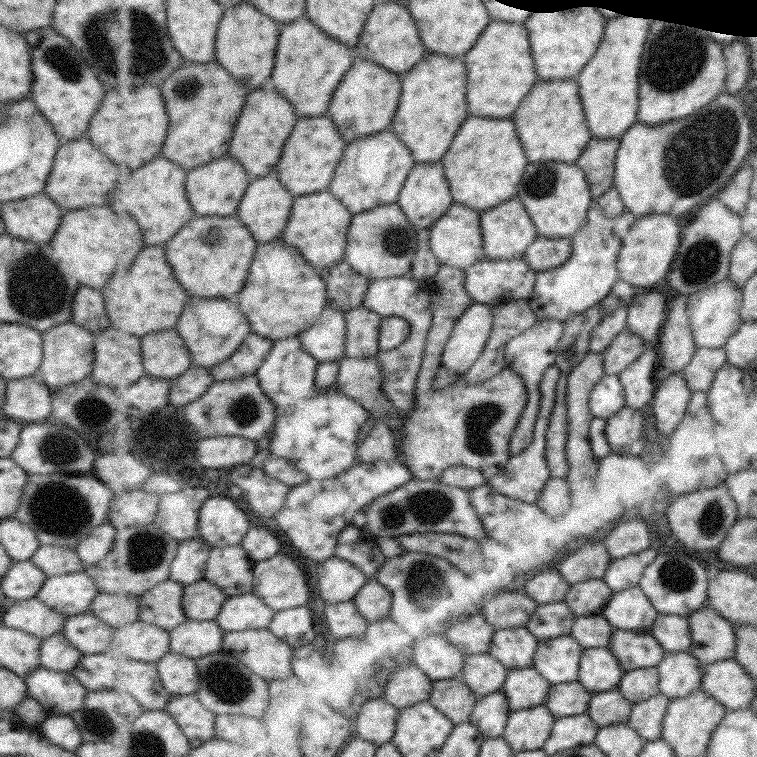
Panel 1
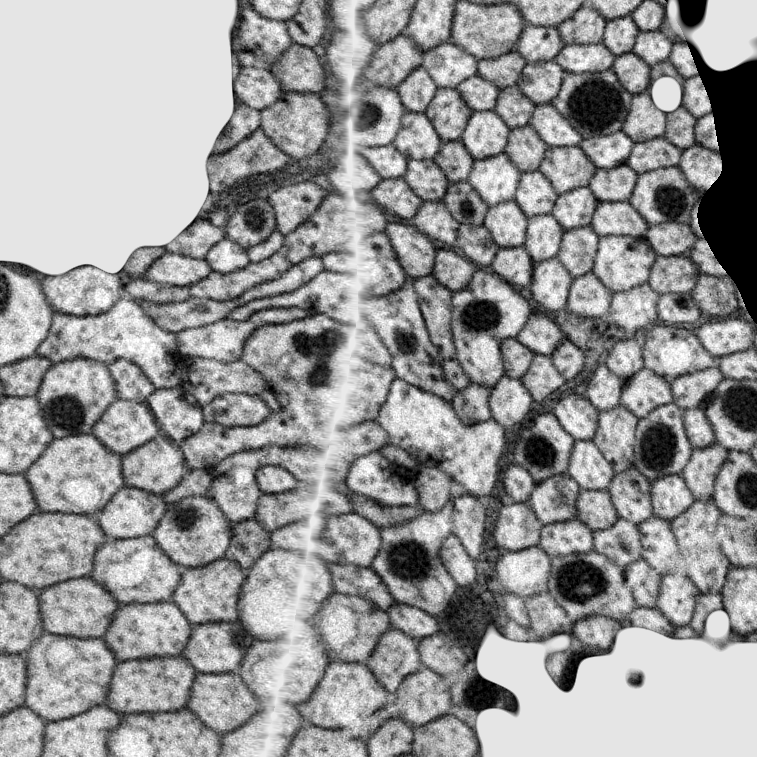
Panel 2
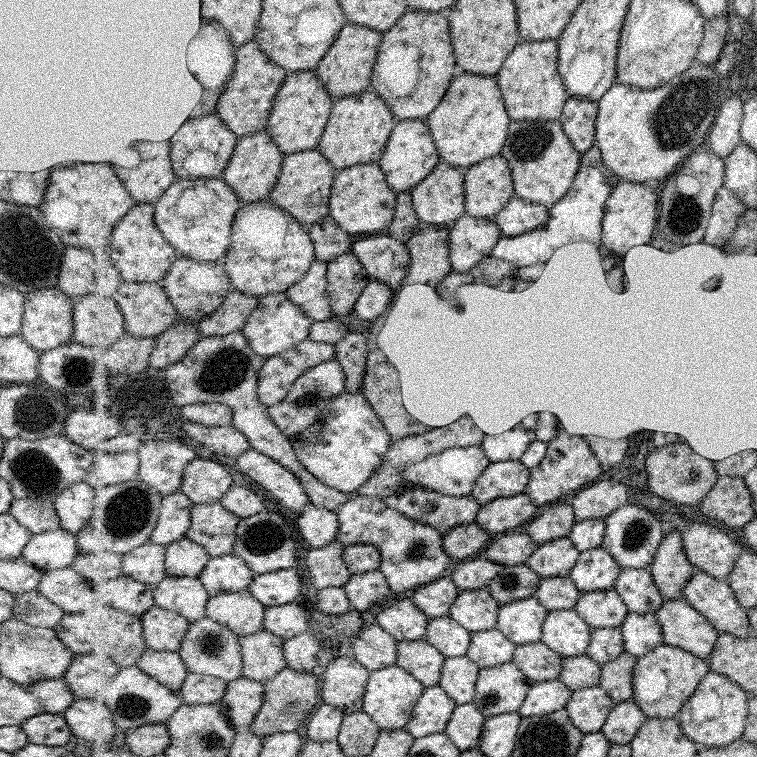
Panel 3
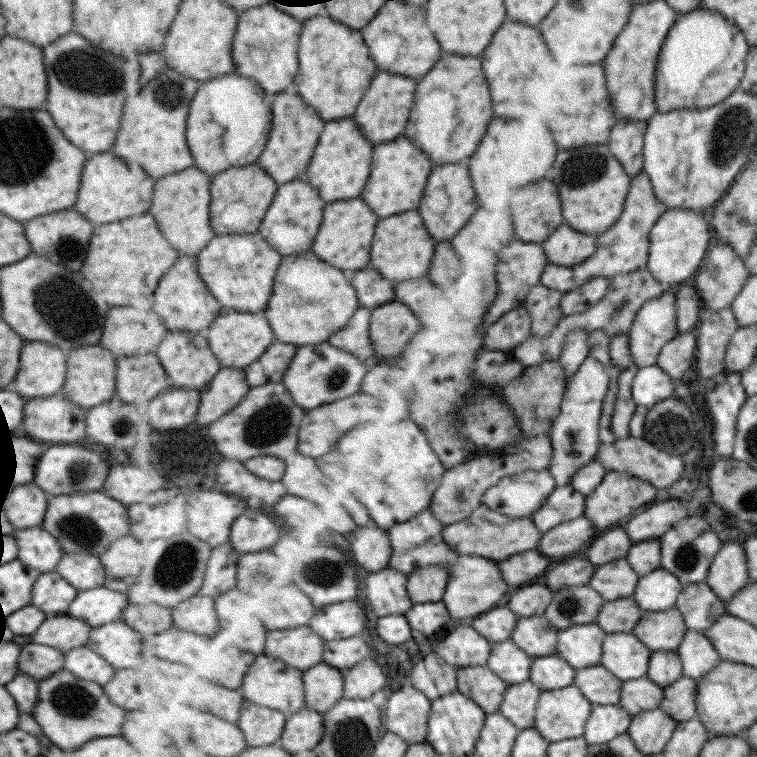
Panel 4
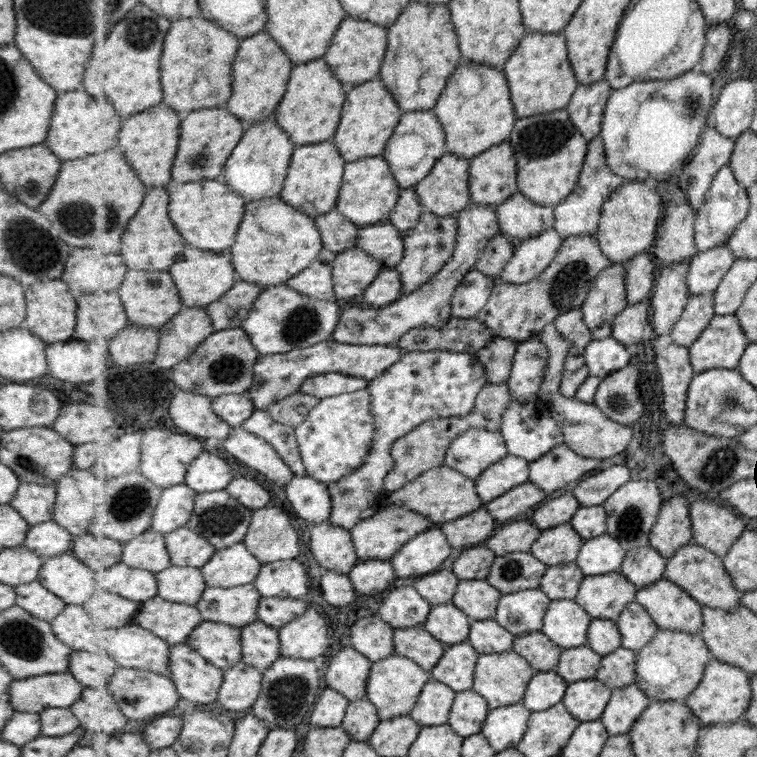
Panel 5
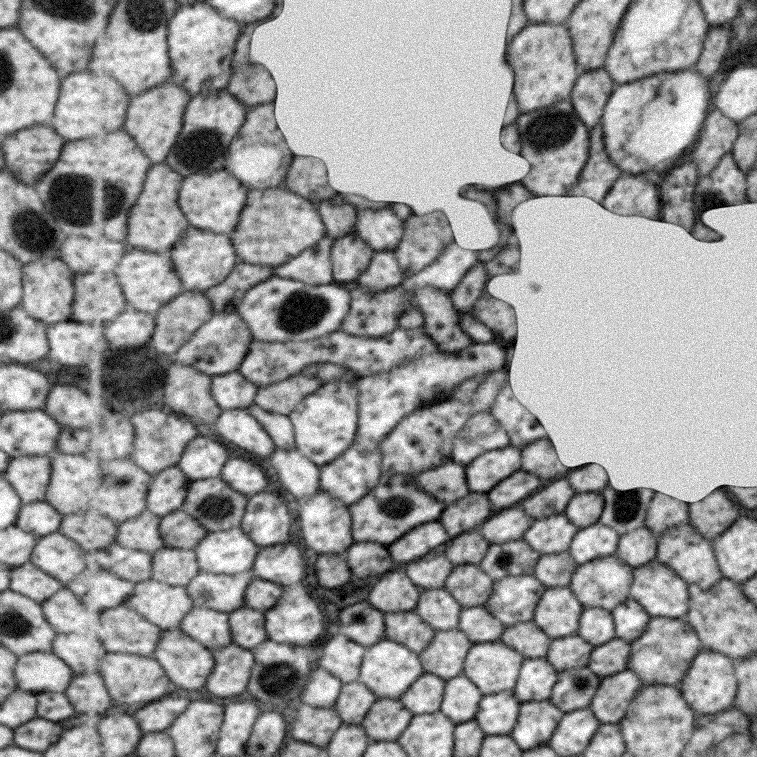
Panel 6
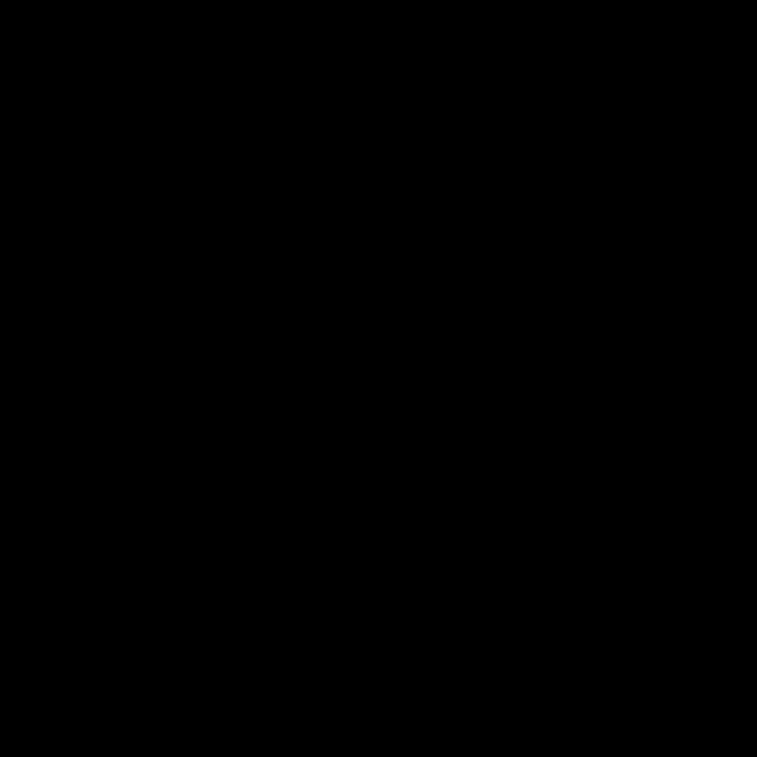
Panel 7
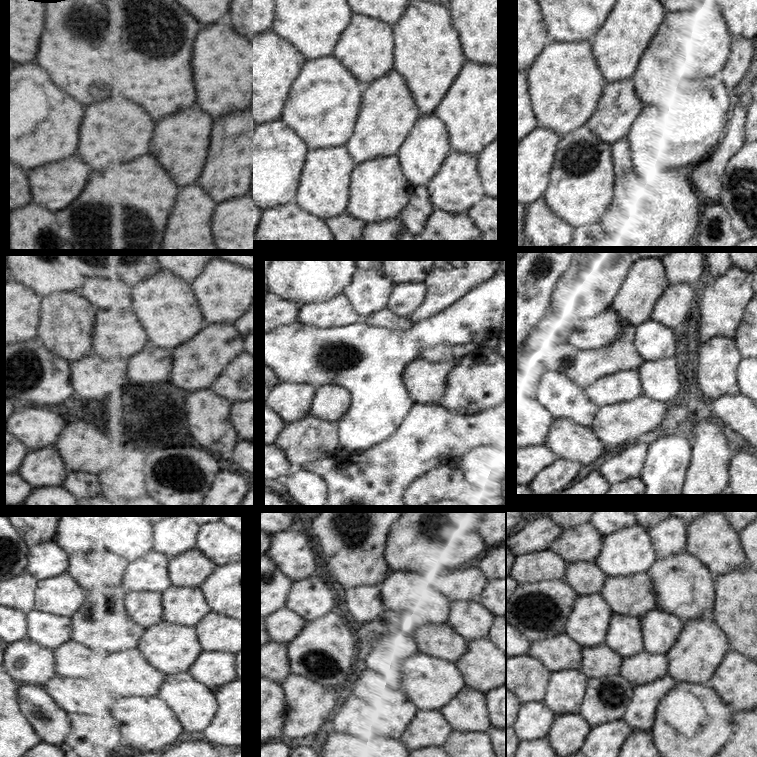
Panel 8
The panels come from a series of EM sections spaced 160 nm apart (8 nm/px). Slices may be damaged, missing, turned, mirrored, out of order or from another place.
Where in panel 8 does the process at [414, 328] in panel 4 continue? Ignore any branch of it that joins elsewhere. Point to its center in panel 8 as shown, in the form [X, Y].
[371, 290]

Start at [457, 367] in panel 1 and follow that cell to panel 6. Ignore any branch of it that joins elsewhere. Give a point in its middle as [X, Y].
[472, 288]

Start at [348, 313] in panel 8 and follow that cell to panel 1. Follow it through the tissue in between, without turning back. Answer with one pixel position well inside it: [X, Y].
[326, 341]

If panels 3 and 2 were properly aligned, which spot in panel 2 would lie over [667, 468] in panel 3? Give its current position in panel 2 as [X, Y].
[286, 138]

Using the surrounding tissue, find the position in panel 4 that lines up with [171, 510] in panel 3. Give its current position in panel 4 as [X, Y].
[218, 566]

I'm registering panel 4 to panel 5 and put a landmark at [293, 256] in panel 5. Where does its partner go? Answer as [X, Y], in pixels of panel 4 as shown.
[332, 309]

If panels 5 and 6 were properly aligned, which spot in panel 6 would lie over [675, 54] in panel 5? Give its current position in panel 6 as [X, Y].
[676, 49]

